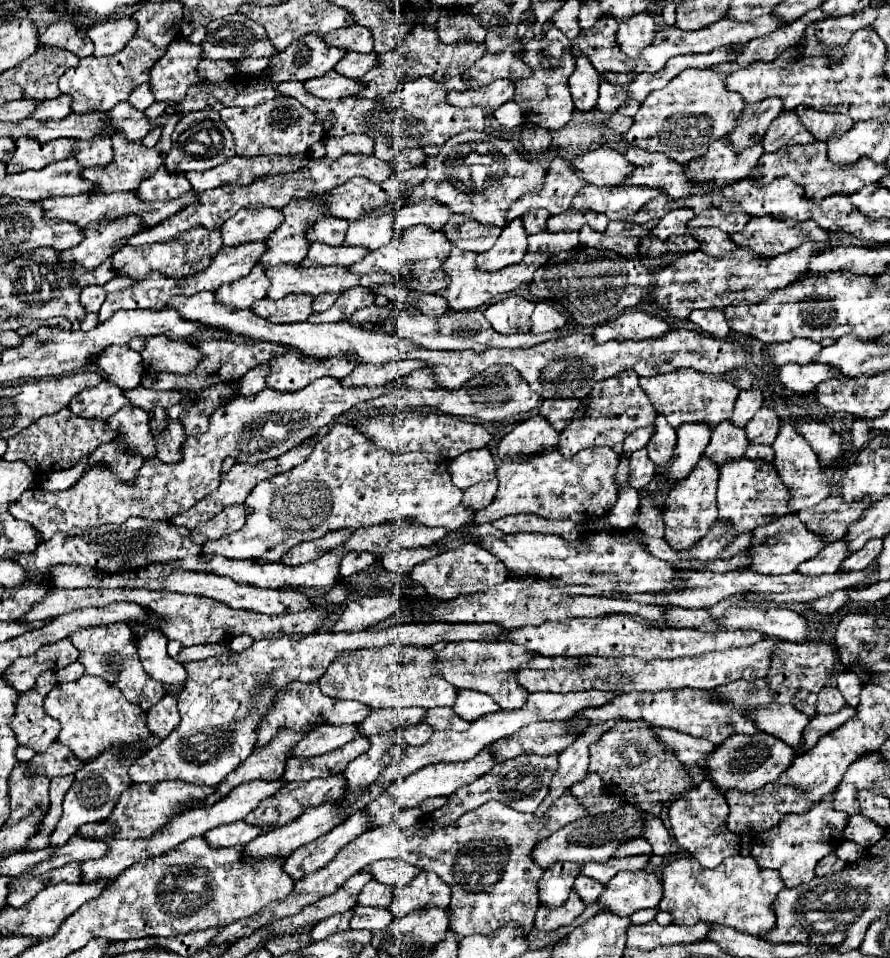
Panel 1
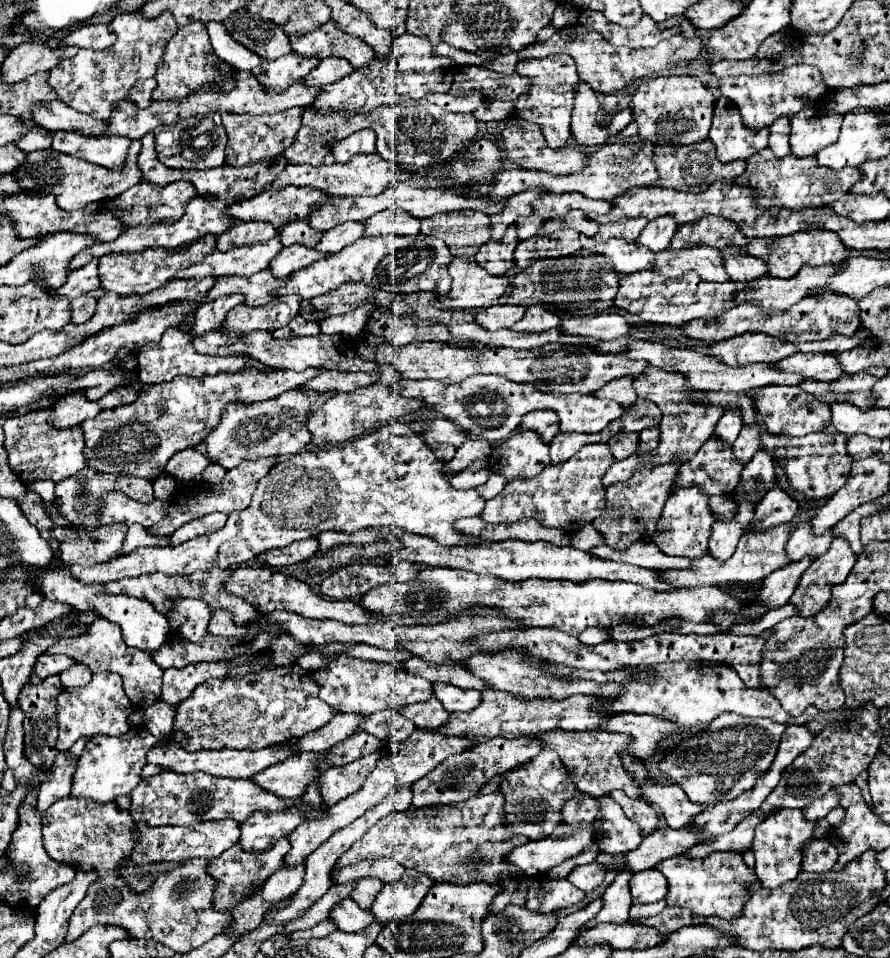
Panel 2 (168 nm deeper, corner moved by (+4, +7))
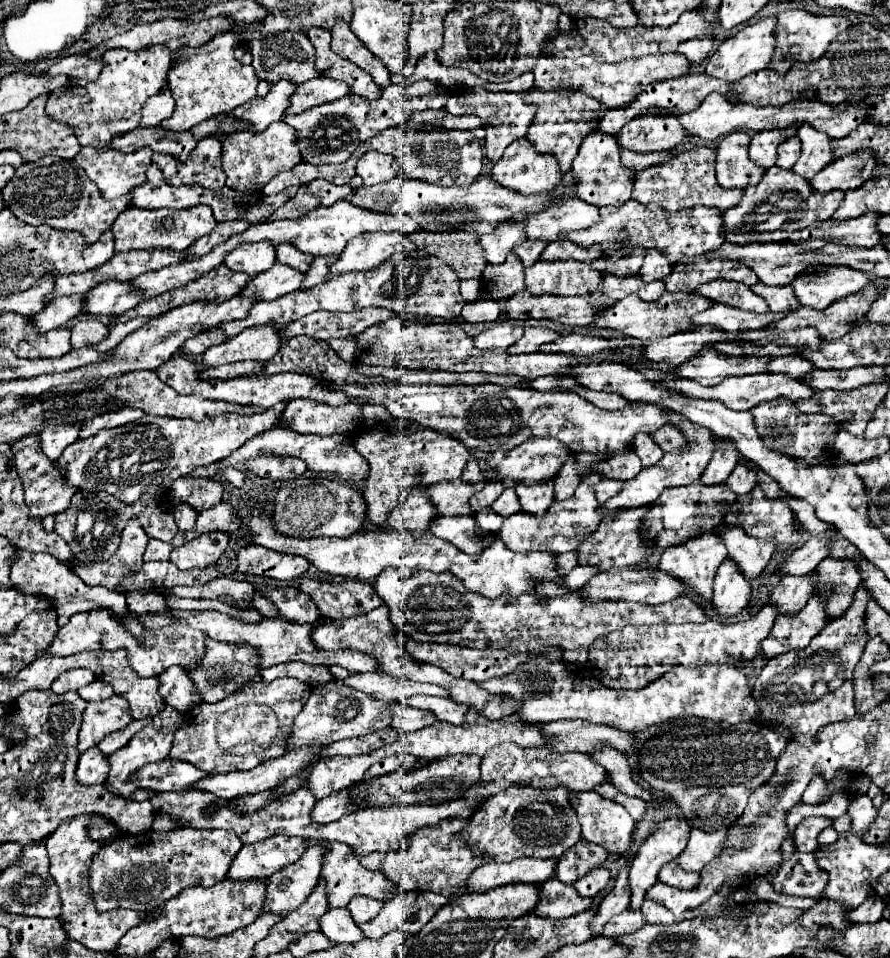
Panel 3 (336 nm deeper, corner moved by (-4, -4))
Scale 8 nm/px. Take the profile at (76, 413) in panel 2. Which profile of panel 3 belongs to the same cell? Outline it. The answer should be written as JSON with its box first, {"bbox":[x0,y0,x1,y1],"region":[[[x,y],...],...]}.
{"bbox":[39,424,79,460],"region":[[[45,424],[39,430],[39,446],[49,460],[57,460],[59,452],[79,438],[79,426],[71,424]]]}

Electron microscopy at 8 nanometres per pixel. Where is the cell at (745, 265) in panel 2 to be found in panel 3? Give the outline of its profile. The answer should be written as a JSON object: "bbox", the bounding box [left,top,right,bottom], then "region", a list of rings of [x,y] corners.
{"bbox":[751,284,803,312],"region":[[[755,284],[755,288],[751,288],[757,296],[765,298],[769,308],[773,312],[789,312],[789,310],[799,310],[803,308],[803,304],[797,300],[793,288],[787,286],[765,286],[765,284]]]}

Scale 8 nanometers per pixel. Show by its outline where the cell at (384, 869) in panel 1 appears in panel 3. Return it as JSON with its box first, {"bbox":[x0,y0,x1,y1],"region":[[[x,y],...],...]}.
{"bbox":[305,840,391,908],"region":[[[305,840],[305,846],[321,846],[325,848],[325,856],[323,856],[323,868],[321,868],[321,878],[325,880],[327,886],[327,900],[329,900],[329,908],[343,908],[349,904],[349,900],[353,896],[369,896],[369,898],[379,898],[385,900],[387,898],[387,888],[391,888],[391,882],[381,874],[381,872],[371,872],[365,870],[353,848],[347,844],[339,844],[339,842],[327,842],[327,840]]]}

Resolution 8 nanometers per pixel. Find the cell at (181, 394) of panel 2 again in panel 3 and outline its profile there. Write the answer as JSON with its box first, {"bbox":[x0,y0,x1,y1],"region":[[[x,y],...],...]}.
{"bbox":[55,404,285,504],"region":[[[275,404],[275,408],[269,408],[255,416],[221,414],[211,420],[203,420],[203,422],[155,416],[155,422],[137,422],[137,424],[127,424],[127,426],[111,428],[111,430],[99,430],[95,436],[91,436],[87,440],[77,440],[75,444],[67,446],[55,466],[65,470],[65,482],[77,490],[93,492],[97,488],[103,488],[107,494],[115,496],[123,504],[133,504],[145,492],[155,494],[155,486],[167,490],[177,478],[187,476],[195,468],[203,468],[203,466],[209,466],[209,464],[215,464],[215,462],[227,458],[233,450],[243,446],[249,438],[253,438],[265,430],[271,430],[275,426],[275,420],[279,418],[279,414],[283,414],[283,408],[285,408],[285,404]]]}

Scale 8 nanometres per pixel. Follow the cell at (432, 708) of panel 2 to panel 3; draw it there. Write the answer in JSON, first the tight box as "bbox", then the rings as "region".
{"bbox":[391,702,435,734],"region":[[[393,702],[391,704],[391,712],[393,712],[393,722],[391,726],[401,732],[401,734],[407,734],[407,732],[417,732],[419,728],[425,728],[427,724],[433,724],[435,722],[435,716],[431,716],[431,712],[427,710],[417,710],[417,708],[411,708],[411,706],[405,706],[401,702]]]}

